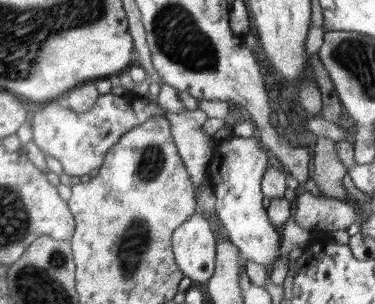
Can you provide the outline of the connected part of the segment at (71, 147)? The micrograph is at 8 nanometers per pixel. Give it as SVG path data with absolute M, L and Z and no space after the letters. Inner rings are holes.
M125 91L122 95L110 92L100 94L97 102L84 113L62 106L59 100L50 101L46 107L42 107L32 115L31 128L38 149L58 159L62 164L63 173L77 180L81 175L90 173L92 169L102 167L108 150L124 133L151 117L162 115L165 115L162 107L138 97L133 91Z

